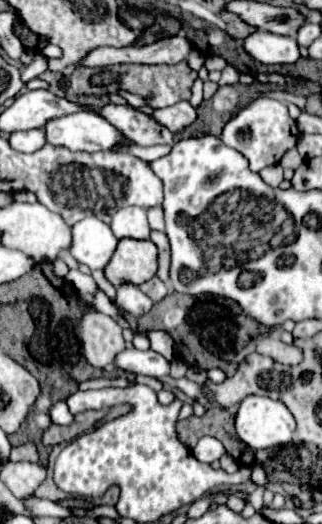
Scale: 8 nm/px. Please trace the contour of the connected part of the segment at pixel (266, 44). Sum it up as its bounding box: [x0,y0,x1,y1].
[243,32,301,64]

